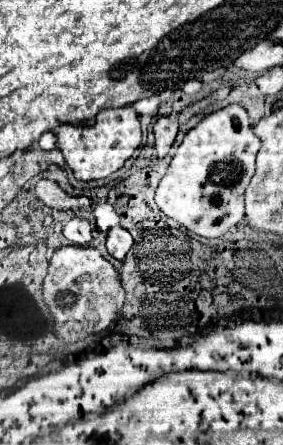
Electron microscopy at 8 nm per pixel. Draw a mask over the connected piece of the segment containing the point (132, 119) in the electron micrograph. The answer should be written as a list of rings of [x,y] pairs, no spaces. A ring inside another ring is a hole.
[[[123,106],[117,110],[103,110],[97,114],[97,124],[89,128],[61,124],[57,130],[53,130],[57,136],[57,146],[65,156],[67,166],[73,170],[77,180],[101,180],[117,172],[131,154],[141,144],[141,124],[139,116],[131,106]]]

